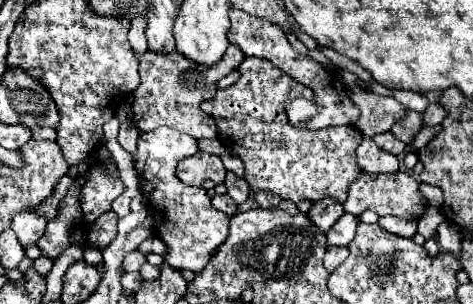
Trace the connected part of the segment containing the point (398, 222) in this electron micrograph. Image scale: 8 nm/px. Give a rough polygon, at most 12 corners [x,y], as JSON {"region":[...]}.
{"region":[[379,217],[389,233],[413,239],[417,223],[407,219]]}

